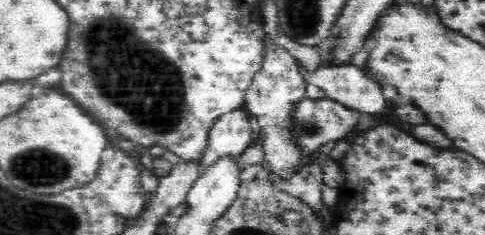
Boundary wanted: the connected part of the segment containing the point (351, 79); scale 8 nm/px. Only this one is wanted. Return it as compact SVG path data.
M352 63L322 64L316 72L305 74L308 84L319 86L330 100L366 115L380 114L391 103L363 67Z

